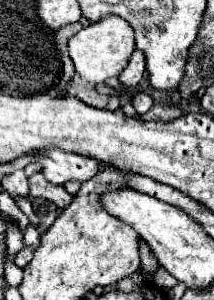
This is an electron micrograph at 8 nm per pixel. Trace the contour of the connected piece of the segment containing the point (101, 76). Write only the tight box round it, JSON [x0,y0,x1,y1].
[69,16,135,86]

